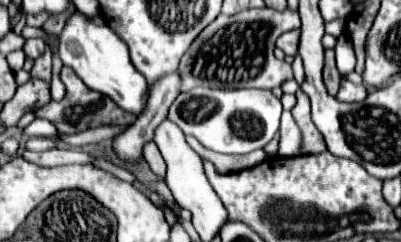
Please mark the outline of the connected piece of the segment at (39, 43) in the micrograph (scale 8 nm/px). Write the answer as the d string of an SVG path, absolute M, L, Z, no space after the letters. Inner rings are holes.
M25 39L25 45L23 45L23 53L29 57L29 59L37 59L45 49L45 41L43 39Z

